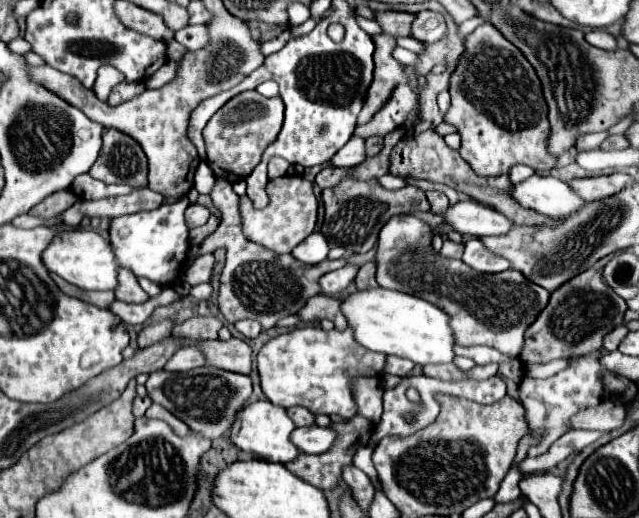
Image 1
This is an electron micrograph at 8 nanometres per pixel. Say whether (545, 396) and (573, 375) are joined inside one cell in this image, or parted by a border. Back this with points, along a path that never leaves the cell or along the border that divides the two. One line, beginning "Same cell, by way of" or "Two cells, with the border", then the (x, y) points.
Same cell, by way of (551, 397)

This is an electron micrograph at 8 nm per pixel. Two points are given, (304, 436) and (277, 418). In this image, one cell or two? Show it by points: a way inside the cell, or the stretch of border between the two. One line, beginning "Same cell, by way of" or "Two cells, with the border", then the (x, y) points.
Two cells, with the border (295, 428), (293, 429), (293, 432), (289, 439), (293, 442), (293, 445), (296, 445), (297, 449), (300, 450), (300, 454)

